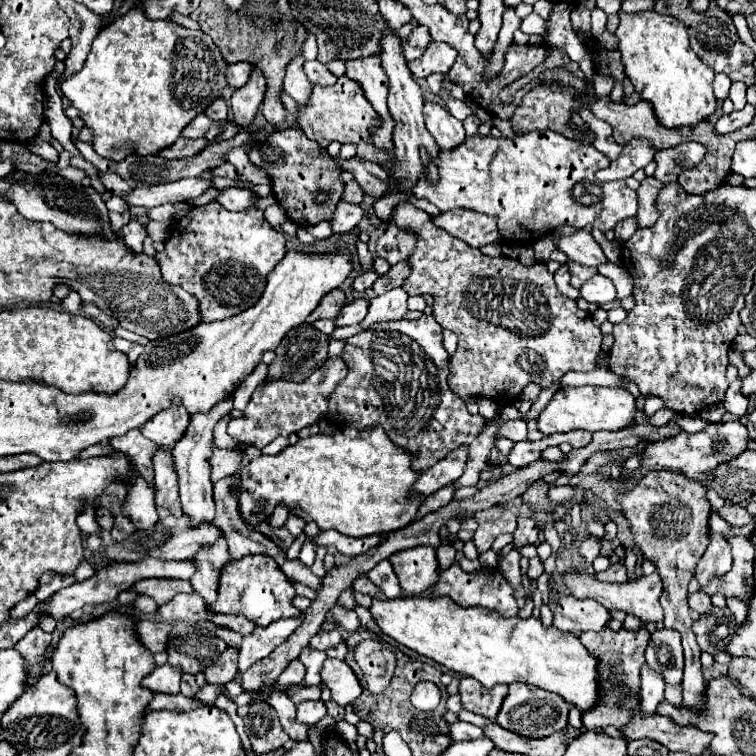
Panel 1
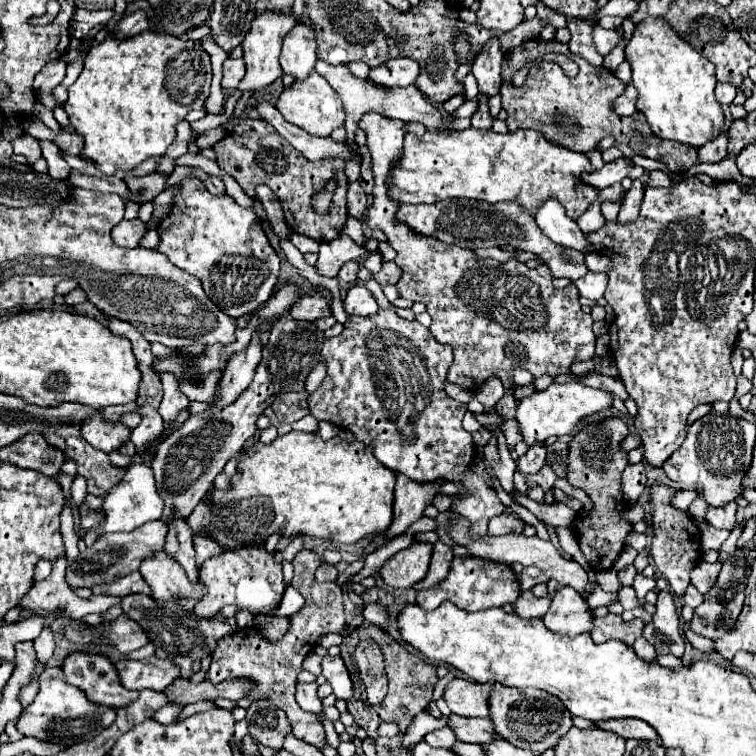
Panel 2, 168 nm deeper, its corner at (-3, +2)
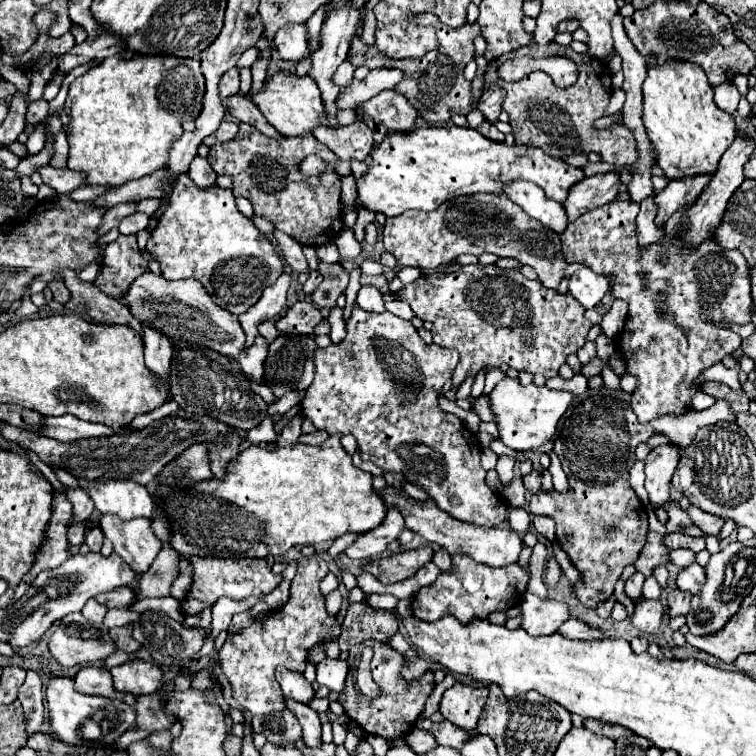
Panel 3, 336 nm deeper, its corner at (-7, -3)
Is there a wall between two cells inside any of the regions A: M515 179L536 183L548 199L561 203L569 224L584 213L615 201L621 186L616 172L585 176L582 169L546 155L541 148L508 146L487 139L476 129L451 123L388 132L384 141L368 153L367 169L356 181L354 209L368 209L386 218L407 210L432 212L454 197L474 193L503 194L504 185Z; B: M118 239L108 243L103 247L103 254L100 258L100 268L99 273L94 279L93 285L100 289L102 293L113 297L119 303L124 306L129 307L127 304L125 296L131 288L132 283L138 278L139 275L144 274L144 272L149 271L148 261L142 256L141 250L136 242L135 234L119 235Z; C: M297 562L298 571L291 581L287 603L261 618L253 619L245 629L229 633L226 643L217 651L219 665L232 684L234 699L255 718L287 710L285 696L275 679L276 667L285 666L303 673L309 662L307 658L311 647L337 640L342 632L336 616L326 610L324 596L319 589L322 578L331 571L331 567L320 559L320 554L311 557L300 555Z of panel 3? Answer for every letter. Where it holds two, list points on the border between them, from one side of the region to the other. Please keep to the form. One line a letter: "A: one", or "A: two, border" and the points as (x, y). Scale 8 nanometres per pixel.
A: two, border (584, 175), (569, 189), (561, 204)
B: one
C: one

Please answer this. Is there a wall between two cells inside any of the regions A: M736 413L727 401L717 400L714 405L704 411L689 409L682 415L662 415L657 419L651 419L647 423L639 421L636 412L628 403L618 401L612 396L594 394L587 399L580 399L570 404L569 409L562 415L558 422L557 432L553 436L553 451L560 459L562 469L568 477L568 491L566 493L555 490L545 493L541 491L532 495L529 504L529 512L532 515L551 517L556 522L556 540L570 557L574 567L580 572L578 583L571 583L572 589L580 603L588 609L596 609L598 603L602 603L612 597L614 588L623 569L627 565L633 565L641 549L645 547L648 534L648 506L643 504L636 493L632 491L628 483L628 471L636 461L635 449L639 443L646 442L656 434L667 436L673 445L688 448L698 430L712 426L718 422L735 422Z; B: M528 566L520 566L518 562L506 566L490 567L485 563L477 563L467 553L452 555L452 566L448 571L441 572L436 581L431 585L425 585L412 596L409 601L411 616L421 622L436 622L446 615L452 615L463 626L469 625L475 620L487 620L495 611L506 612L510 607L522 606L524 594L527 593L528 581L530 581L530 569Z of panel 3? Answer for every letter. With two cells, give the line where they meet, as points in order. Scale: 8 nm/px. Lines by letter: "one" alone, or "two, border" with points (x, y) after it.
A: one
B: one

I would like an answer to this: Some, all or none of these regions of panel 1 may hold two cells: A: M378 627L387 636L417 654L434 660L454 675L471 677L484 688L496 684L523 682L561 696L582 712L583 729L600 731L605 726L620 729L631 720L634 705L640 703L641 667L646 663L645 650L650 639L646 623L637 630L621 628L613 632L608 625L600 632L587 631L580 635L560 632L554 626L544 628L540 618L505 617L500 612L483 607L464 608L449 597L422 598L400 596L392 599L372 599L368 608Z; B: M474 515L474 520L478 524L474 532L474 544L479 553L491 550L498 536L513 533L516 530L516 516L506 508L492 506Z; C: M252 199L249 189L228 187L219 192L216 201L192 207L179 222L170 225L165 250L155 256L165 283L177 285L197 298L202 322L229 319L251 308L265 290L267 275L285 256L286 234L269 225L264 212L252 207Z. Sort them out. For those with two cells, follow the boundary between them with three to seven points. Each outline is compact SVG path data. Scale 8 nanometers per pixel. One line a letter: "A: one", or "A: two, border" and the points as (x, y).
A: two, border (578, 635), (580, 643), (598, 659), (599, 696), (595, 705), (582, 713)
B: one
C: two, border (216, 201), (229, 210), (251, 207)

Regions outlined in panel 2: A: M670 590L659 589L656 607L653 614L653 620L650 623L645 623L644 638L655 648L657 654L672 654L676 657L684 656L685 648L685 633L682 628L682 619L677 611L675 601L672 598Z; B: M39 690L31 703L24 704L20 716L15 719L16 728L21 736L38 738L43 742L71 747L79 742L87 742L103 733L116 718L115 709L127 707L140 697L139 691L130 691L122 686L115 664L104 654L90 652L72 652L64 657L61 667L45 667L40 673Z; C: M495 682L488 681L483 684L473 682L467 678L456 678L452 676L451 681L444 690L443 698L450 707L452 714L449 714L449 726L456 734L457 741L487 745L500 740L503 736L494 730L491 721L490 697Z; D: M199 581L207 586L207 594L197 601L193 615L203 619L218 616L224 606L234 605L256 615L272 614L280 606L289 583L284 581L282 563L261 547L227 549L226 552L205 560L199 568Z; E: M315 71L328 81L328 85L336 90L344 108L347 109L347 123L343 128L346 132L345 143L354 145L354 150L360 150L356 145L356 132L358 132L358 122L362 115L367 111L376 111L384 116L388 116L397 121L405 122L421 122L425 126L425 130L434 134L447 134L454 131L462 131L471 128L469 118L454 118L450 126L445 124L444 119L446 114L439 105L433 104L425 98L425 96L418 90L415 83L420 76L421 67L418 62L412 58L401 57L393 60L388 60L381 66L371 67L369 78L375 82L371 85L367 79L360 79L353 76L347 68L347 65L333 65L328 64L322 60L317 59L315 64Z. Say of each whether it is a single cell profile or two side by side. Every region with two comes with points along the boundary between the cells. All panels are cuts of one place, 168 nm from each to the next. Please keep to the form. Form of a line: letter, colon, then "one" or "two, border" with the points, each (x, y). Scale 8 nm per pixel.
A: one
B: two, border (61, 667), (62, 677), (68, 683), (75, 685), (90, 701), (114, 709)
C: two, border (452, 714), (471, 716), (490, 719)
D: one
E: two, border (375, 85), (395, 86), (414, 85)

